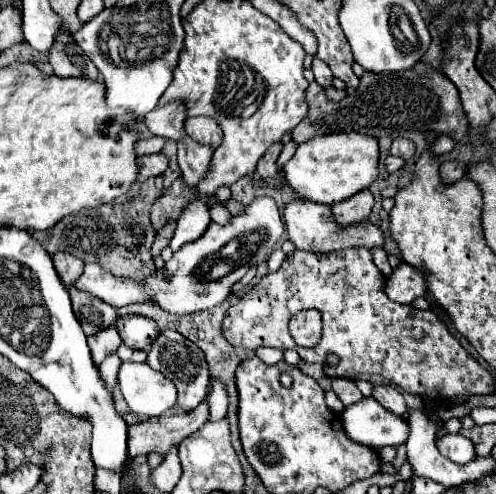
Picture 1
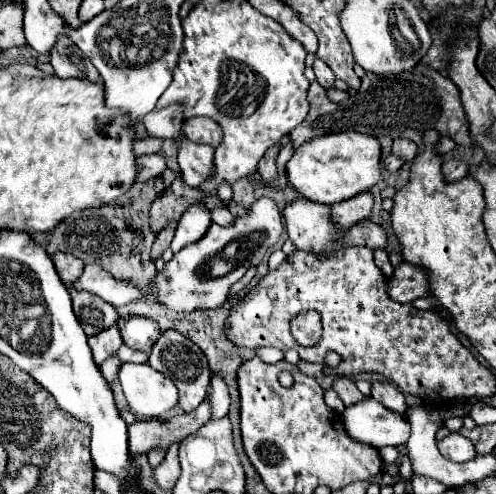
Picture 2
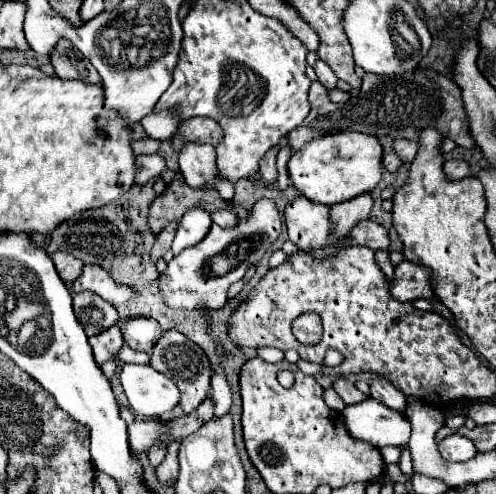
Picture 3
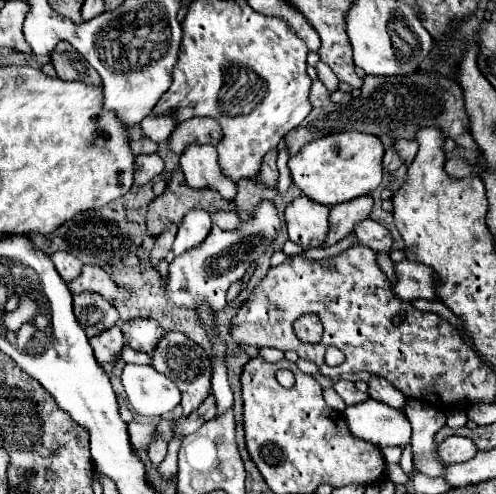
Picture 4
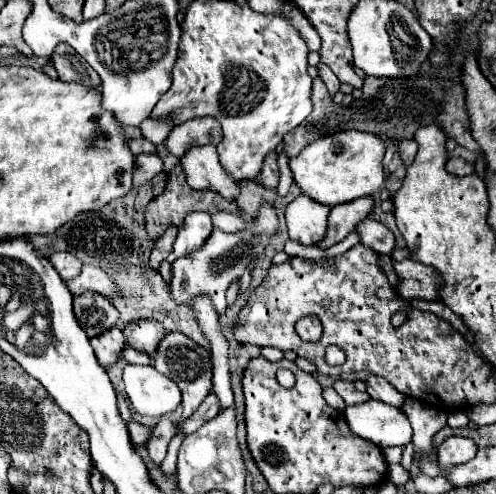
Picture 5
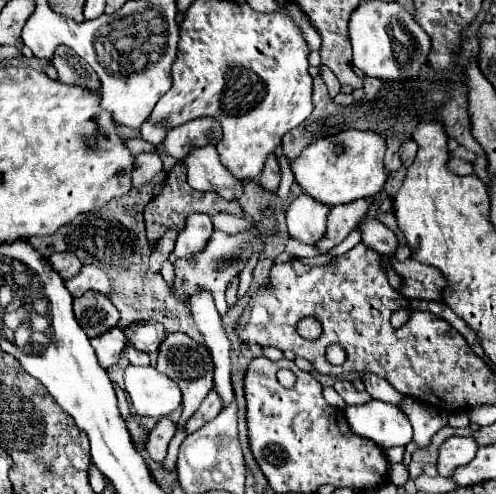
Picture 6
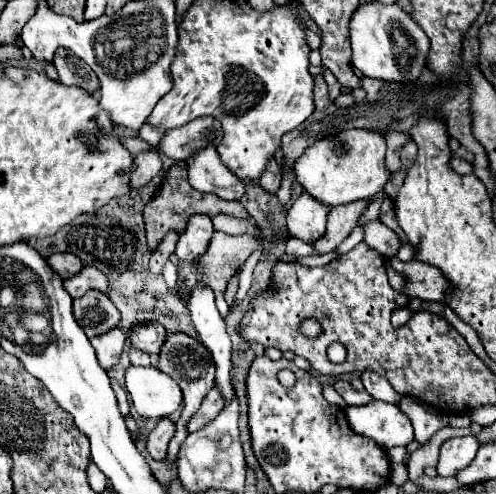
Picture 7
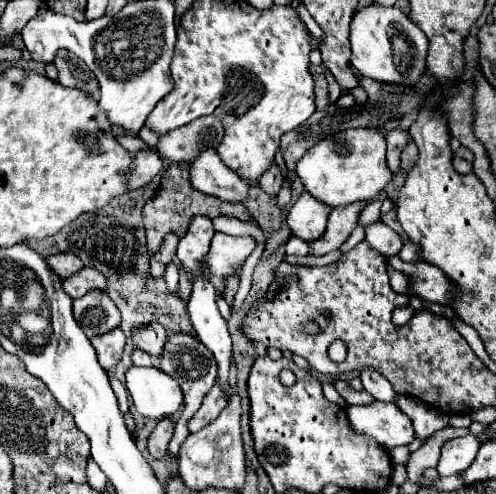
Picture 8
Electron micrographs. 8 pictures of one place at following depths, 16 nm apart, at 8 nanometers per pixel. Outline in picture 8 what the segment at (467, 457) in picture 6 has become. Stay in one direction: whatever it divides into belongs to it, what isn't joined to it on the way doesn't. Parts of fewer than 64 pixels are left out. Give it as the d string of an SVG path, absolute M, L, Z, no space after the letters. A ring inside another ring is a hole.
M468 434L464 438L452 438L442 446L442 454L440 454L440 462L436 466L440 476L452 476L464 468L468 468L468 464L472 464L472 460L476 458L476 452L480 448L480 442L476 436Z

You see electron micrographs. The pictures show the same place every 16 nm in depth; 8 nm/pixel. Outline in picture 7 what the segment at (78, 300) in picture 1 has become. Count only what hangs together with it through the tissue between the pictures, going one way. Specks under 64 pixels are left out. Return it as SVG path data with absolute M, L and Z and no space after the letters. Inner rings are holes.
M86 292L86 296L76 298L74 316L88 338L100 336L100 334L116 328L120 322L118 308L102 292Z

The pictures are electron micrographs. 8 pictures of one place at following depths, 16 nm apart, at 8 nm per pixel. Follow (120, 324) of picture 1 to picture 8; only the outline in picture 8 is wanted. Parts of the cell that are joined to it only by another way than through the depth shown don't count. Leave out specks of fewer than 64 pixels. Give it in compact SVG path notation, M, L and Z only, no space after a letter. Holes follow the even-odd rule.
M148 324L148 328L138 328L132 332L132 342L136 348L148 352L150 356L160 356L168 332L160 324Z

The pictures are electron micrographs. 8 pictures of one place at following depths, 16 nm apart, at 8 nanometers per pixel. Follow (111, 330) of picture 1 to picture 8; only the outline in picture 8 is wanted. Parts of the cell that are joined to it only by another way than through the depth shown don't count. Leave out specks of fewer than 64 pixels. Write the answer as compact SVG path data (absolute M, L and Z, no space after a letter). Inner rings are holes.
M114 328L112 332L106 332L104 336L92 338L92 346L94 346L94 350L98 354L98 362L104 370L118 364L122 352L124 352L124 344L126 344L126 336L120 328Z

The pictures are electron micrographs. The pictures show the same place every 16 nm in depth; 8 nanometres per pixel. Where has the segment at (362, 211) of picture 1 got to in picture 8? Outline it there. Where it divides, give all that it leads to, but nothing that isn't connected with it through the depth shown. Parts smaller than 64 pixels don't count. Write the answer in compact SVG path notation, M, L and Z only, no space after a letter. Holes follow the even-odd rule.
M346 204L344 208L334 208L328 216L328 228L320 240L310 242L310 248L316 256L328 254L332 250L338 250L338 246L350 236L350 232L356 228L358 218L366 204Z

